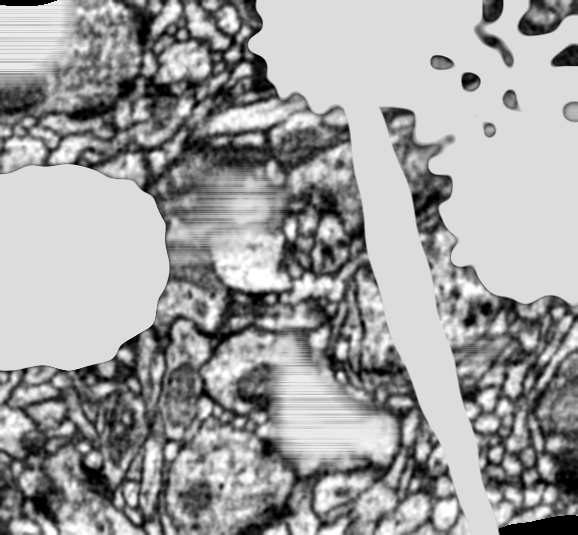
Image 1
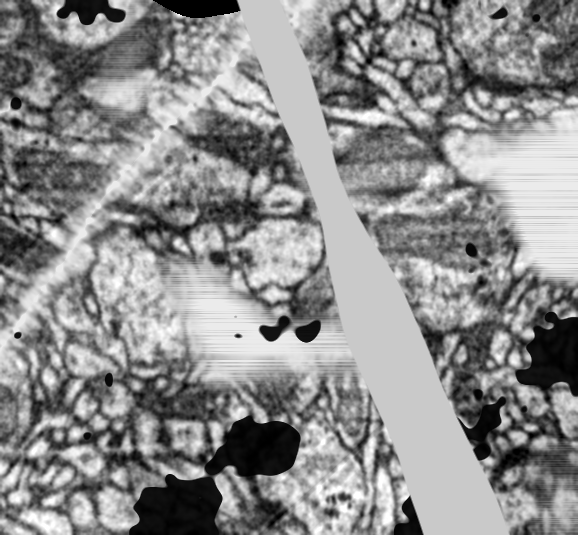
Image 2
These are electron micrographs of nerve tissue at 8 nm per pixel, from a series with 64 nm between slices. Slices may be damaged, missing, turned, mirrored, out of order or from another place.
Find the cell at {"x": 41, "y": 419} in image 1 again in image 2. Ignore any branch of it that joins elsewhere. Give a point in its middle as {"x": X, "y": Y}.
{"x": 532, "y": 400}

